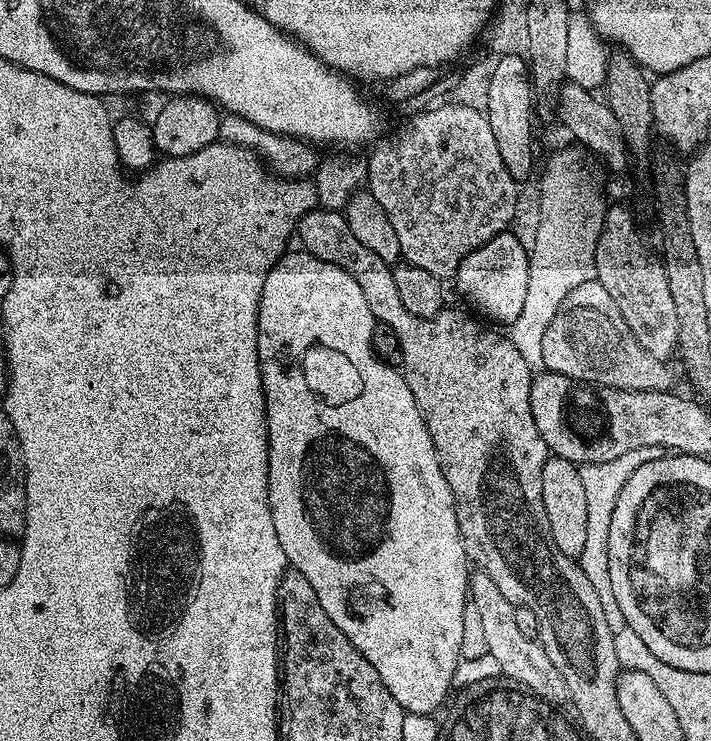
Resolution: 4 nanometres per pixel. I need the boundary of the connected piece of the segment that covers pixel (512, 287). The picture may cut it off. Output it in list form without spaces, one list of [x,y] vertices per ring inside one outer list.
[[[509,230],[500,232],[490,242],[486,242],[462,258],[458,266],[454,283],[456,288],[477,308],[477,313],[485,312],[489,321],[500,326],[511,326],[514,318],[522,310],[526,302],[526,290],[528,289],[528,257],[529,249]]]

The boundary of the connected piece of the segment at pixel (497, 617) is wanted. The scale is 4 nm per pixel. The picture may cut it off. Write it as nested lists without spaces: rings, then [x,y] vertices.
[[[476,570],[468,577],[468,594],[470,597],[470,606],[474,610],[478,610],[478,614],[482,618],[482,627],[486,633],[486,646],[488,654],[494,655],[499,661],[503,675],[509,681],[519,678],[524,683],[535,688],[536,692],[541,692],[542,698],[561,697],[564,692],[564,686],[560,682],[560,677],[553,671],[550,658],[544,653],[544,647],[536,640],[526,638],[526,634],[522,634],[522,629],[514,623],[514,614],[517,605],[511,604],[506,598],[506,594],[502,594],[502,590],[498,590],[498,586],[494,583],[494,578],[490,578],[490,574]]]

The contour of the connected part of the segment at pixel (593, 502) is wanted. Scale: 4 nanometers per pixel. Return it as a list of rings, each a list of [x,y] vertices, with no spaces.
[[[642,446],[639,450],[629,450],[618,458],[610,458],[610,462],[594,462],[593,464],[579,465],[582,474],[582,486],[586,489],[586,543],[582,554],[578,557],[580,569],[586,574],[590,586],[594,586],[598,594],[598,602],[602,602],[602,611],[606,614],[606,623],[612,632],[626,627],[622,618],[622,610],[618,607],[618,598],[614,598],[614,586],[610,586],[610,518],[614,518],[614,506],[618,502],[618,494],[622,494],[622,486],[630,482],[630,474],[646,462],[654,462],[665,455],[666,449],[662,446]]]

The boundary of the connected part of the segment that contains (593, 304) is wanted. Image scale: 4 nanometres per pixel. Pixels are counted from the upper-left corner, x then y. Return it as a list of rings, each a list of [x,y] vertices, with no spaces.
[[[599,279],[582,282],[582,286],[574,286],[574,290],[570,290],[570,294],[562,298],[562,306],[558,306],[554,322],[546,326],[546,339],[542,342],[542,358],[544,368],[549,372],[569,376],[572,380],[591,382],[593,385],[600,384],[599,386],[627,392],[666,392],[673,387],[672,383],[676,380],[668,362],[655,352],[648,352],[634,338],[630,326],[626,326],[626,318],[622,318],[622,310],[618,310],[618,302],[614,302],[612,292],[606,290],[606,286],[602,286]]]

